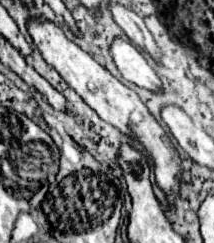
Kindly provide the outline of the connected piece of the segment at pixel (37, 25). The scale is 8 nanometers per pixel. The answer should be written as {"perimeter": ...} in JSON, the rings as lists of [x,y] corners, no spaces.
{"perimeter":[[[29,19],[27,21],[27,31],[33,39],[33,43],[37,45],[37,49],[41,51],[43,59],[47,61],[47,65],[51,65],[61,77],[63,81],[75,89],[81,99],[107,123],[115,125],[121,133],[125,135],[133,135],[137,137],[145,149],[151,151],[151,157],[155,161],[155,179],[159,183],[159,187],[163,187],[163,191],[169,195],[169,199],[175,199],[179,193],[179,171],[181,171],[181,159],[175,151],[175,147],[171,145],[169,135],[165,133],[165,129],[157,123],[157,119],[149,113],[149,109],[145,107],[145,103],[139,99],[139,95],[129,89],[127,85],[123,85],[117,77],[113,77],[105,67],[101,67],[87,51],[83,51],[77,43],[69,41],[65,37],[65,33],[61,31],[61,27],[57,27],[55,23],[47,21],[47,19]]]}

